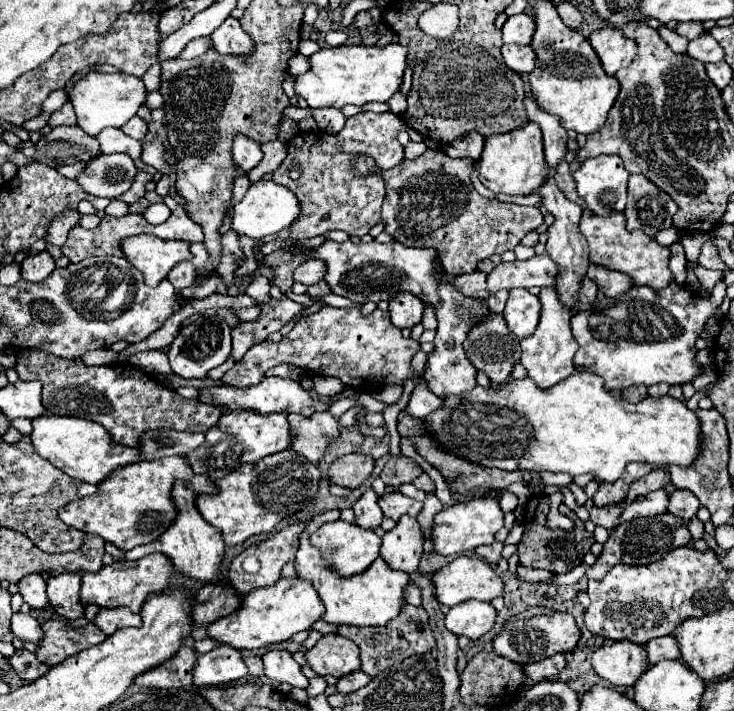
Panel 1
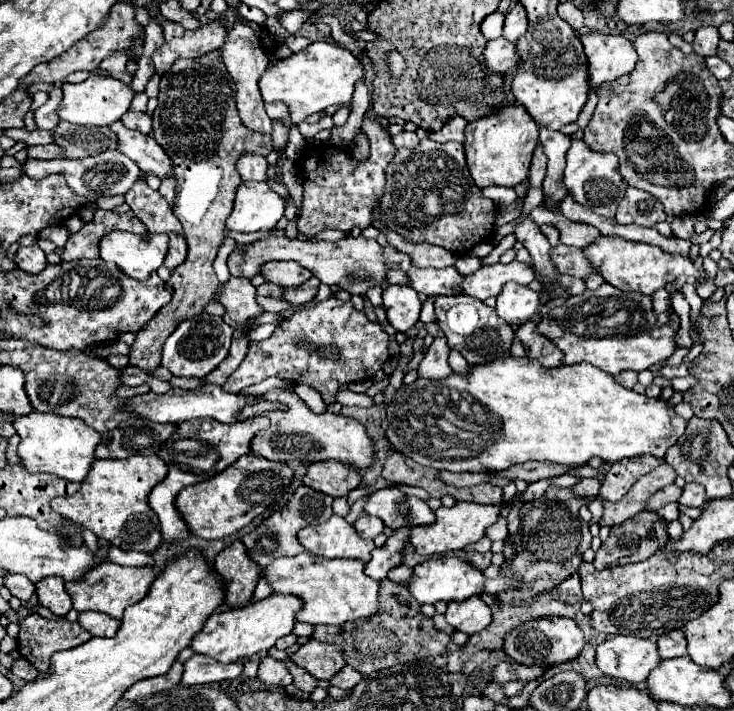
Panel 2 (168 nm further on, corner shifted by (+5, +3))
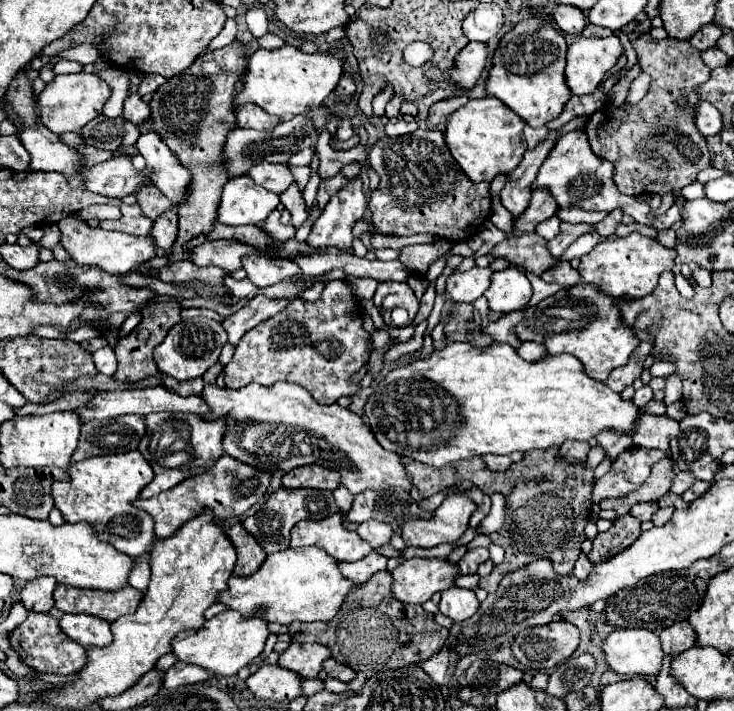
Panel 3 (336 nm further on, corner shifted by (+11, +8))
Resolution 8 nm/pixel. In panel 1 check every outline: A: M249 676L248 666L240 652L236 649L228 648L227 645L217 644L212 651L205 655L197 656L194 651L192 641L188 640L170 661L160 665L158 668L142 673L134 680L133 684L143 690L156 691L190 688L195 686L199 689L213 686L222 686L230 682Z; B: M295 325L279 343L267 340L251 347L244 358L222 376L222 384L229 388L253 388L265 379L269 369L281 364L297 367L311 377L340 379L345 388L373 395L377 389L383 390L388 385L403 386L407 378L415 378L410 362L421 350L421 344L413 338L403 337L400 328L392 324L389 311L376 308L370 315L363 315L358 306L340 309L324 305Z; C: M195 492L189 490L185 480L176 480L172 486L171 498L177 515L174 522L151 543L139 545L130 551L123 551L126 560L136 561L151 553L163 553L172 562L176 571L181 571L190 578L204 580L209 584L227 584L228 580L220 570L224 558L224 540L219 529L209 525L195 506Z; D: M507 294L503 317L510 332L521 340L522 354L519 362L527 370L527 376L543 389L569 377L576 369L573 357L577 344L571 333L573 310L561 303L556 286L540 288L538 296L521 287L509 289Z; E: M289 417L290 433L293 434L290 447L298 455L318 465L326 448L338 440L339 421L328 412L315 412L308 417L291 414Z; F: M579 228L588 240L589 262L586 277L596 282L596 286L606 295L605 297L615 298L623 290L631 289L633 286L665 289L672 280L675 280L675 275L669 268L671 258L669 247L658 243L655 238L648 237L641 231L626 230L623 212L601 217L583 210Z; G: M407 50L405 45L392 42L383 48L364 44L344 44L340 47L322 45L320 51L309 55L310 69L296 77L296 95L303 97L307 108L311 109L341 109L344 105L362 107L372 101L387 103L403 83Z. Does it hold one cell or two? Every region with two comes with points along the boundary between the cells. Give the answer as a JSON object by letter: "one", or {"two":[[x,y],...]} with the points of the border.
{"A":{"two":[[197,656],[192,667],[193,685]]},"B":"one","C":"one","D":{"two":[[538,296],[540,311],[537,324],[531,334],[524,336],[521,340]]},"E":"one","F":{"two":[[589,261],[596,261],[607,268],[623,272],[633,285]]},"G":"one"}

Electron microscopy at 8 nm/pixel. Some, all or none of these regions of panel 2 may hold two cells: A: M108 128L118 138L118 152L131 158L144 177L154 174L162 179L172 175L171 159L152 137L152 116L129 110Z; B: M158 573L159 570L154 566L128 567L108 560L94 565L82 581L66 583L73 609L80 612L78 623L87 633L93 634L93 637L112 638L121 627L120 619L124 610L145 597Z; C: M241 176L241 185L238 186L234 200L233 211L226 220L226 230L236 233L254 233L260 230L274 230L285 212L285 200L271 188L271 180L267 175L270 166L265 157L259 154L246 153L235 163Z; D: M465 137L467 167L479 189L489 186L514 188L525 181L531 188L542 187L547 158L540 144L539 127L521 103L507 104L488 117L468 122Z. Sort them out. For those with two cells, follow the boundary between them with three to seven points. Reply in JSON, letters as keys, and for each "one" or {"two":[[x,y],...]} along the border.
{"A":{"two":[[122,120],[129,129],[135,129],[151,135]]},"B":{"two":[[80,612],[88,609],[98,610],[119,619]]},"C":{"two":[[242,181],[267,180],[270,182]]},"D":{"two":[[539,144],[532,152],[527,176],[528,180]]}}

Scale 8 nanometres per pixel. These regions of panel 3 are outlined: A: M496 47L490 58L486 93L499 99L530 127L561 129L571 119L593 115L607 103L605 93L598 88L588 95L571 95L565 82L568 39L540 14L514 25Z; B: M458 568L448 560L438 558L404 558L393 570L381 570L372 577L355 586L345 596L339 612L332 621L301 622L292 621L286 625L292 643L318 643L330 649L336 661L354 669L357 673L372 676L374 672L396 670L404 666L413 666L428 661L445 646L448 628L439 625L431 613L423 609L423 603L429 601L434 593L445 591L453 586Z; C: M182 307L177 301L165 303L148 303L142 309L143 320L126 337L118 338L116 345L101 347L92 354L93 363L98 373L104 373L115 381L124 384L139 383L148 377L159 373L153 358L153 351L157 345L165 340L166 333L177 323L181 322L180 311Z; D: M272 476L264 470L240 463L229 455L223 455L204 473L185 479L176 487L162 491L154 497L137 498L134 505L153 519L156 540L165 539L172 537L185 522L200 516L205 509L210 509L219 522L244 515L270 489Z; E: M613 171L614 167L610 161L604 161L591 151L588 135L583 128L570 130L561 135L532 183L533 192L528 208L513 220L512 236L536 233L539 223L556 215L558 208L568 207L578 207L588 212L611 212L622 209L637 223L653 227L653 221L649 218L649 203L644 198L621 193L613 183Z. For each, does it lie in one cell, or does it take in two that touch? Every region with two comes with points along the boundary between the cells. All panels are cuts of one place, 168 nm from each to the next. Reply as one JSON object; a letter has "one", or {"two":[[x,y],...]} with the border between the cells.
{"A":{"two":[[572,96],[560,112],[546,125]]},"B":{"two":[[388,570],[387,572],[391,578],[389,585],[391,594],[397,600],[421,606]]},"C":{"two":[[113,347],[117,365],[112,376]]},"D":"one","E":{"two":[[533,191],[537,188],[544,188],[558,207]]}}

